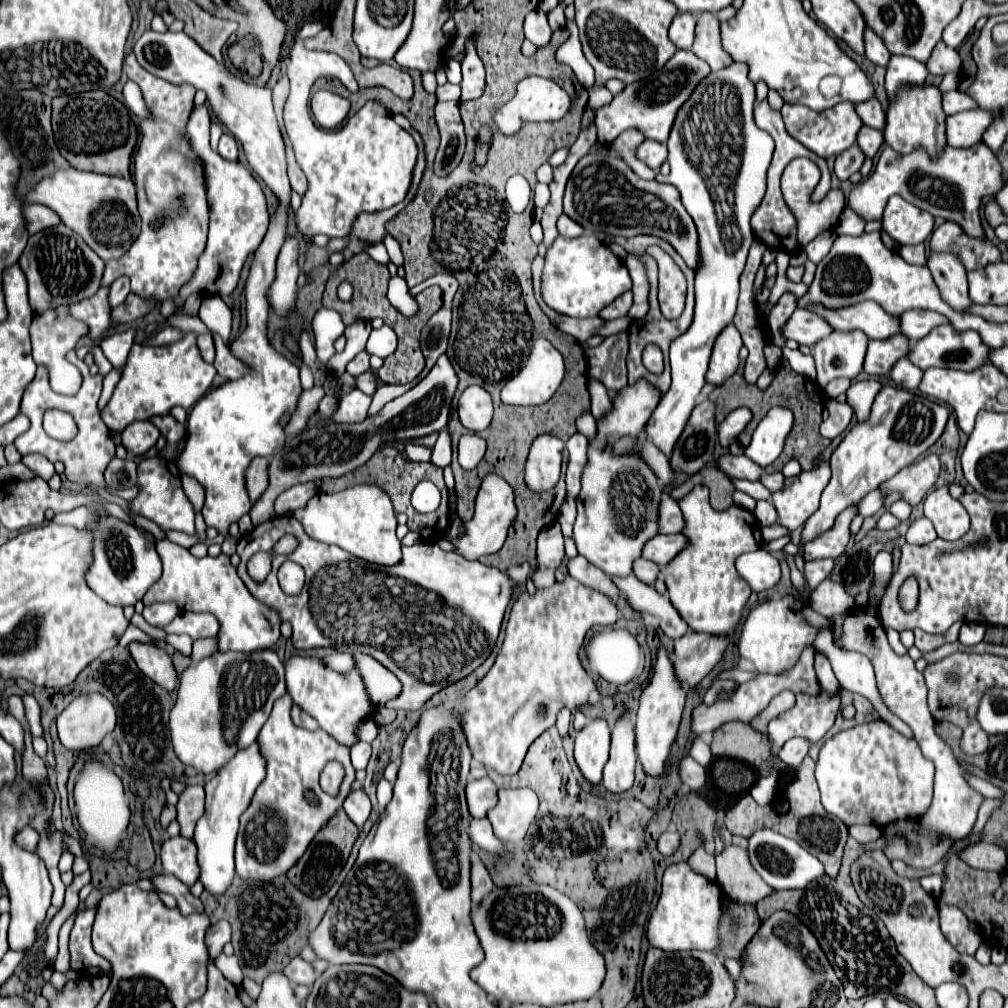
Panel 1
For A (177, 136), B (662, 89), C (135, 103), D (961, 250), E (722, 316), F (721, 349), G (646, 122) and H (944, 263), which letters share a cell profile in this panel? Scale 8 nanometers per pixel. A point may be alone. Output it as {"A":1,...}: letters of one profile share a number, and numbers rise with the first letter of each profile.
{"A":1,"B":2,"C":3,"D":4,"E":5,"F":6,"G":2,"H":7}

